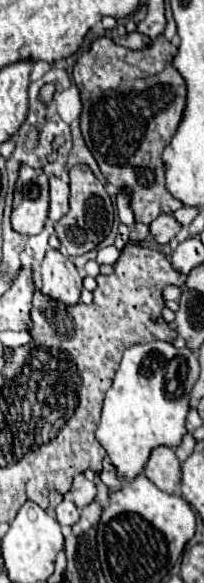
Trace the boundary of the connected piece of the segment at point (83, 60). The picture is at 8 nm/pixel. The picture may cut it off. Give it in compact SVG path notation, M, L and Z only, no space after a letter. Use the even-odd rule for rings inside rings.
M100 36L74 64L74 84L78 86L84 104L80 118L84 142L110 184L114 184L116 188L130 186L134 190L132 210L136 222L142 224L150 224L156 216L172 214L174 210L182 208L182 202L176 200L164 186L162 162L162 152L172 140L172 134L176 134L186 108L186 82L182 74L172 66L176 54L178 48L164 36L158 36L156 42L152 42L144 50L128 50L116 44L110 36Z

